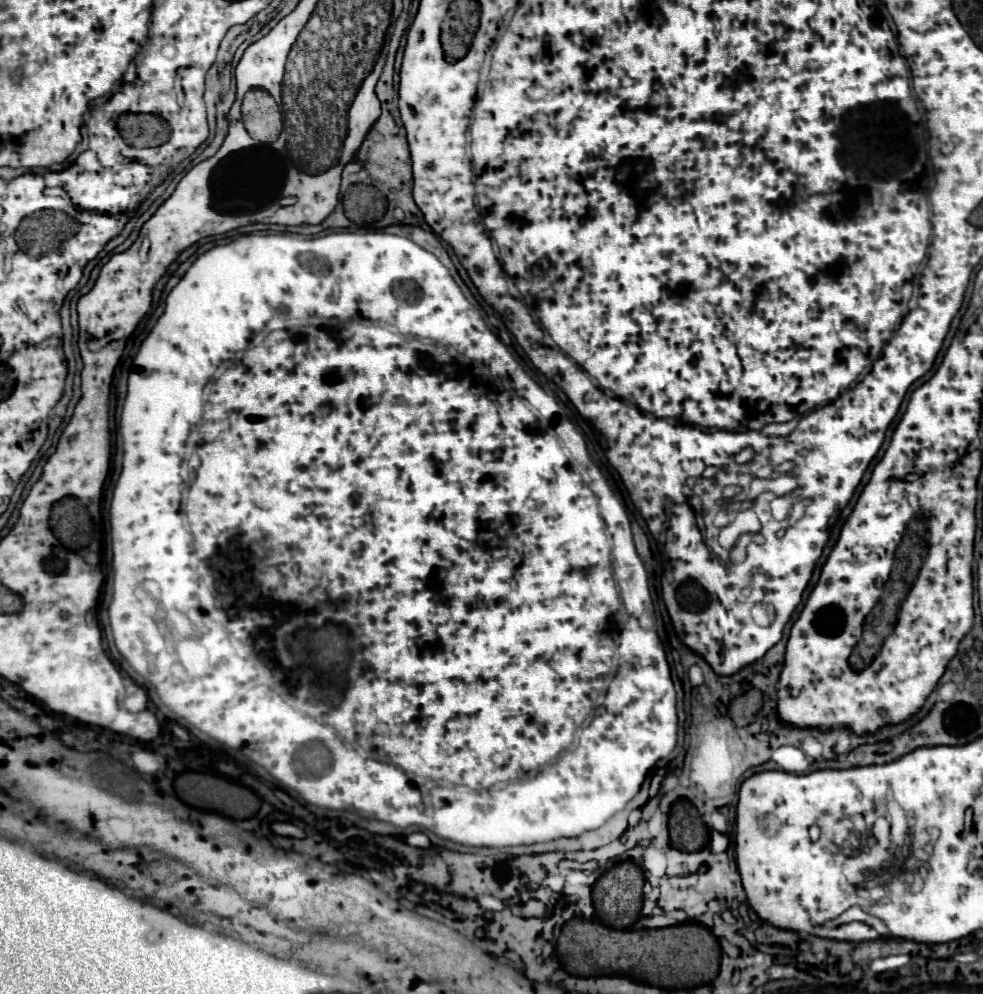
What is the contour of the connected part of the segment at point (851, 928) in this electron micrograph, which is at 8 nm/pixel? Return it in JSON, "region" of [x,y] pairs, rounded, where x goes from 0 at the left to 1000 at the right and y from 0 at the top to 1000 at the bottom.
{"region":[[[865,928],[865,930],[857,930],[852,934],[848,934],[850,938],[850,946],[863,946],[863,948],[877,948],[877,946],[891,946],[893,938],[879,930],[879,928]]]}

